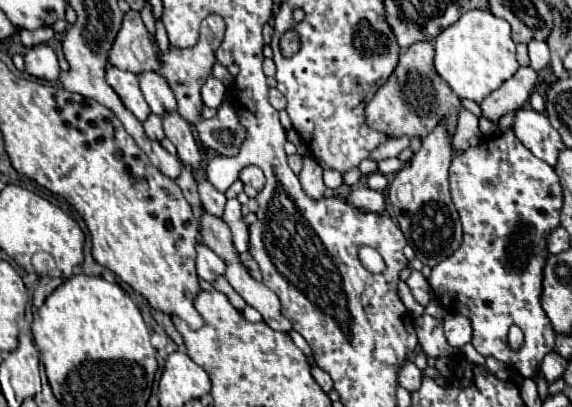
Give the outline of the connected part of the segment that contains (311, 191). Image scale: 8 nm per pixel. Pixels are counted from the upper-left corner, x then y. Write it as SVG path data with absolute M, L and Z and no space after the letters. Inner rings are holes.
M309 157L303 159L303 169L299 173L299 181L301 181L301 187L307 197L323 199L323 193L325 193L323 173L321 173L321 167L315 165Z

